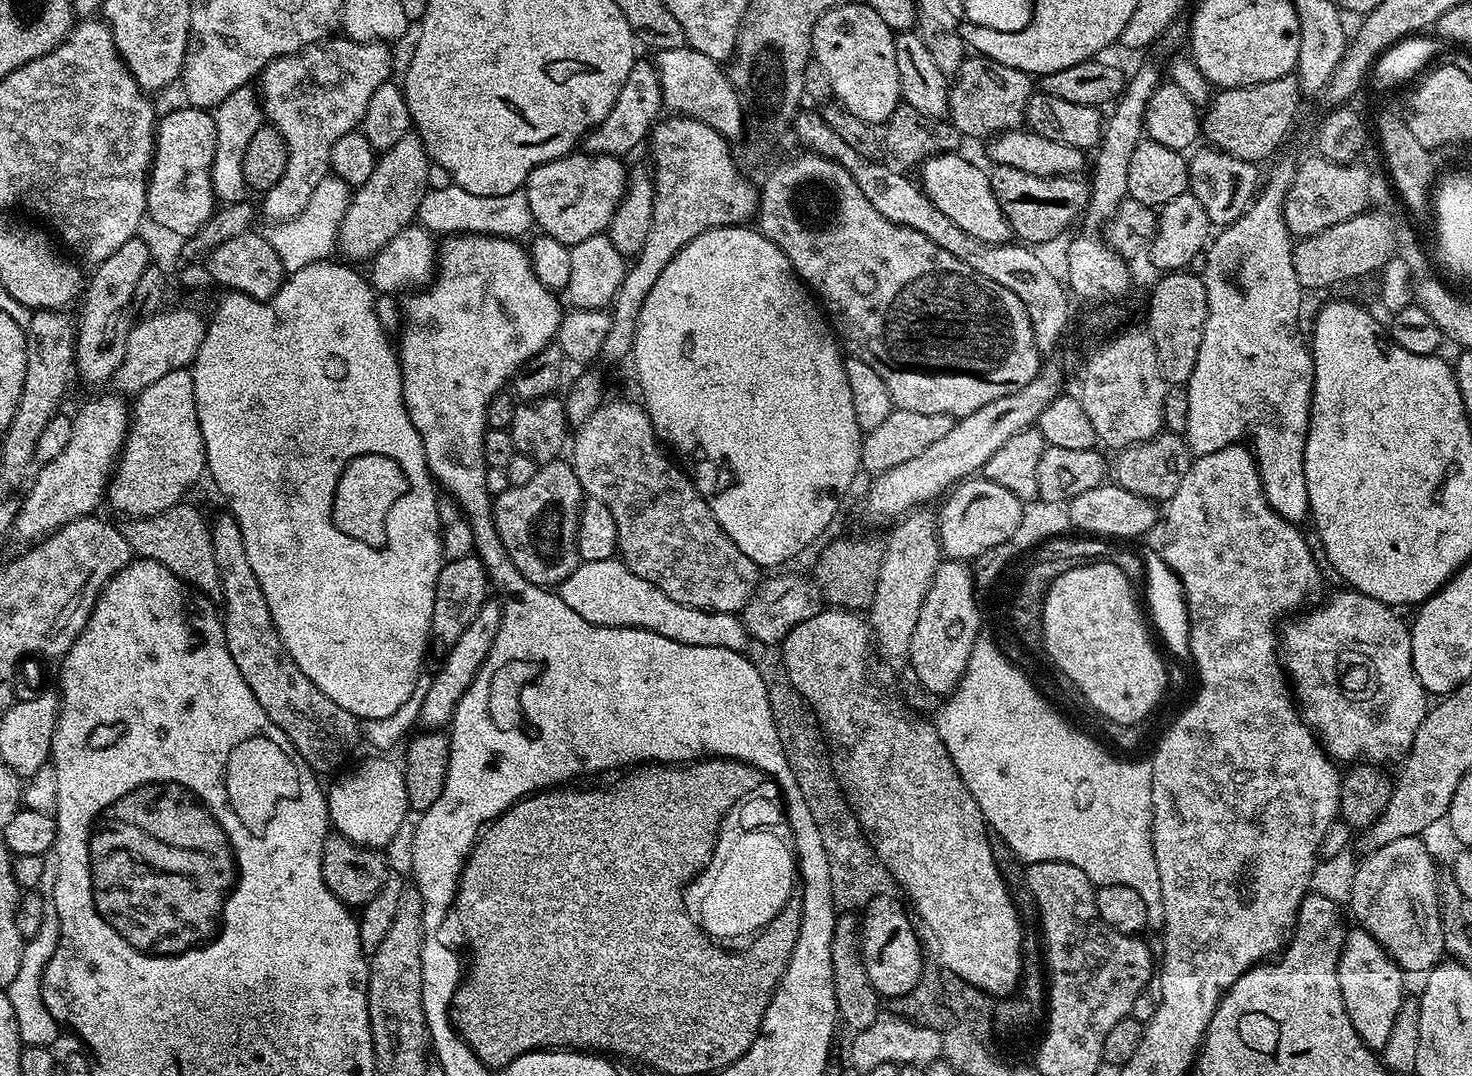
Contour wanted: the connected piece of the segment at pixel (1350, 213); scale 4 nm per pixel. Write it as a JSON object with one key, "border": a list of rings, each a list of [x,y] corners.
{"border":[[[1312,154],[1309,160],[1303,161],[1301,159],[1299,161],[1294,174],[1294,182],[1286,194],[1286,202],[1284,203],[1284,221],[1292,231],[1293,237],[1313,236],[1338,222],[1346,222],[1350,218],[1360,215],[1369,207],[1368,195],[1372,192],[1372,176],[1362,165],[1363,163],[1360,162],[1335,164],[1319,154]]]}

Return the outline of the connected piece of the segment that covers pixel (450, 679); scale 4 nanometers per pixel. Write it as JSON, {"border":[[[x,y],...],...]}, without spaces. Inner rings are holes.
{"border":[[[490,598],[474,616],[474,620],[470,622],[466,630],[462,632],[461,637],[454,644],[449,645],[448,654],[440,670],[435,674],[424,697],[420,700],[420,720],[424,723],[421,725],[425,729],[444,730],[451,725],[452,716],[456,713],[456,707],[462,694],[466,692],[470,682],[477,676],[478,670],[489,654],[490,647],[493,646],[498,626],[501,625],[502,612],[501,603]]]}

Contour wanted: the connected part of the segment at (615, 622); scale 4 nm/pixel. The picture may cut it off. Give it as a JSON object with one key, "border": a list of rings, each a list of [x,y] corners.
{"border":[[[613,558],[602,562],[581,562],[566,579],[558,585],[558,595],[570,610],[582,614],[586,622],[611,628],[645,628],[674,638],[683,644],[718,646],[741,651],[750,637],[744,631],[739,615],[731,612],[701,612],[698,608],[687,608],[674,602],[658,586],[638,578],[629,570],[623,560]]]}

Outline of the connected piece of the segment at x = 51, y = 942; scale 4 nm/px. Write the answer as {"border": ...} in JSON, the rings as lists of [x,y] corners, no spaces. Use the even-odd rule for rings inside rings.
{"border":[[[48,906],[40,916],[40,925],[36,928],[33,936],[29,935],[24,942],[22,950],[22,966],[18,966],[18,975],[14,982],[6,989],[10,998],[10,1006],[14,1006],[14,1018],[18,1022],[18,1034],[20,1035],[21,1045],[42,1046],[43,1048],[55,1045],[55,1040],[62,1032],[62,1026],[46,1010],[46,1002],[42,998],[42,974],[46,970],[46,962],[54,958],[54,950],[58,946],[60,937],[60,923],[56,909]]]}

